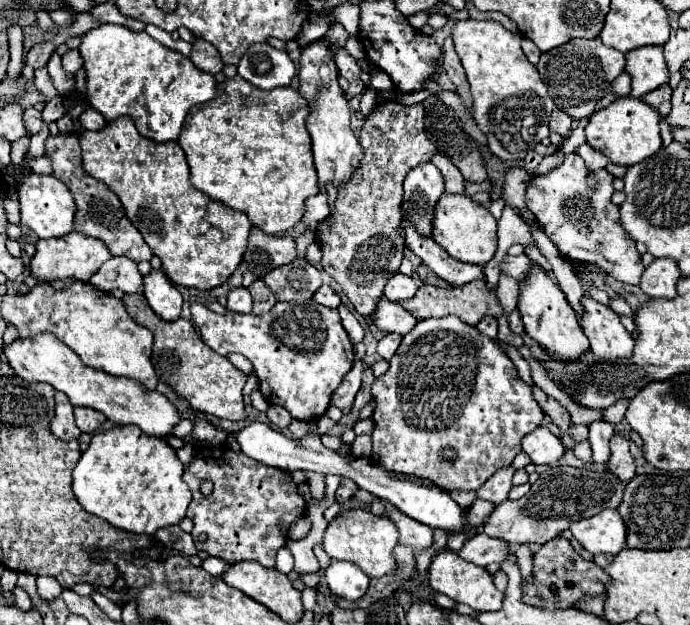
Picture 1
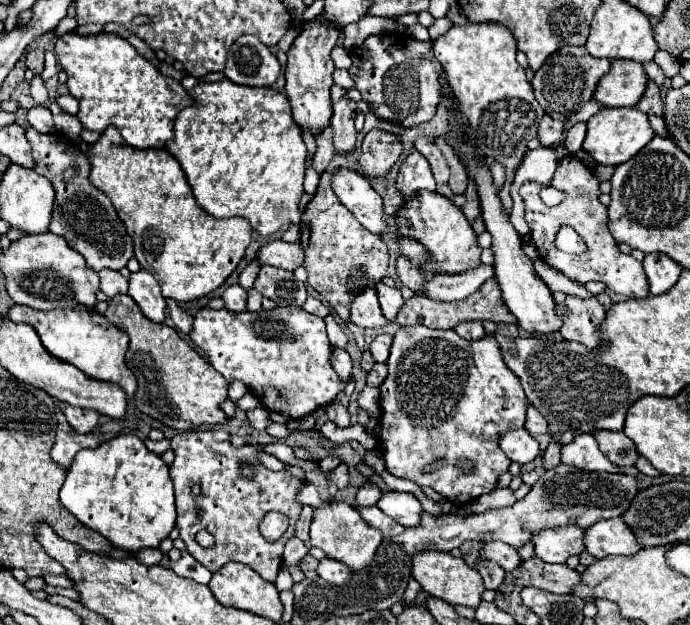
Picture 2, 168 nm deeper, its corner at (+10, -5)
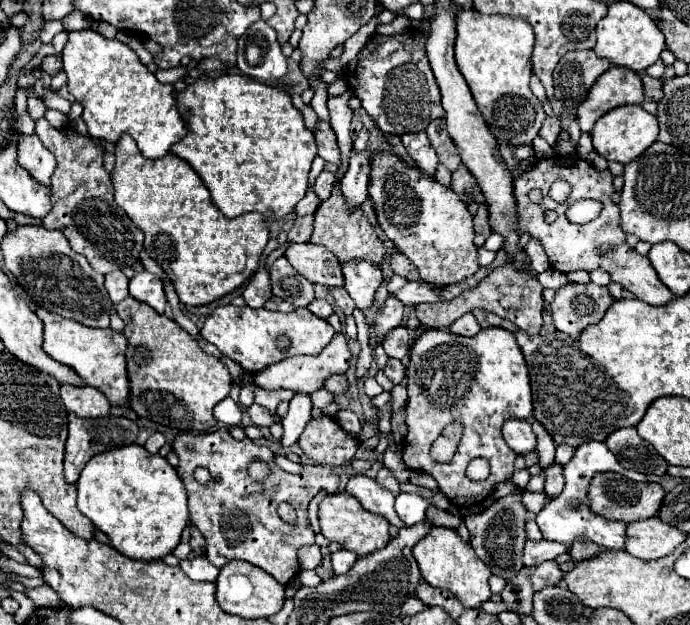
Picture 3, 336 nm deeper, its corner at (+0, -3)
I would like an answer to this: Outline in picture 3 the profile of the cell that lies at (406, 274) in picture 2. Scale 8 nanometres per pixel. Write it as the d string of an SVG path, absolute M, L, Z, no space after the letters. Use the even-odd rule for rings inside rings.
M397 250L391 252L389 254L389 264L391 264L395 274L399 274L399 276L411 280L411 282L421 282L421 276L419 276L419 272L415 272L415 266L401 252L397 252Z

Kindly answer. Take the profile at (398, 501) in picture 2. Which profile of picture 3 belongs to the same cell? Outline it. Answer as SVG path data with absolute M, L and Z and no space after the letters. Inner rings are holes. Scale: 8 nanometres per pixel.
M435 490L431 498L423 498L423 496L417 496L417 494L403 494L401 492L397 496L397 500L395 500L395 512L405 522L405 526L423 522L425 520L425 512L427 512L429 506L437 506L441 510L447 510L449 500L439 490Z

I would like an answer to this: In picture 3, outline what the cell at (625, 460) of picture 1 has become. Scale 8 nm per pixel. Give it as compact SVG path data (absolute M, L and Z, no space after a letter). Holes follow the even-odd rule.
M619 428L607 440L607 448L617 456L619 464L629 470L637 470L643 474L657 474L663 476L667 472L667 462L663 456L647 444L635 428Z

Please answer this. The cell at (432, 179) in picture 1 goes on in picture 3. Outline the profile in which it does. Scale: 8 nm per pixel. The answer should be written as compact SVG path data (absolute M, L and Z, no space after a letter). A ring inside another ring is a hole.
M417 132L417 134L403 134L401 136L403 146L407 148L407 152L417 160L421 172L425 172L427 176L433 176L433 170L439 164L439 158L435 154L435 148L429 144L427 134L425 132Z

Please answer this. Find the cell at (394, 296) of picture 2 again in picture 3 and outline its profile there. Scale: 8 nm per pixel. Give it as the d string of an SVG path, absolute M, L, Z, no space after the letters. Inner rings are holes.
M389 296L381 308L381 314L375 316L375 340L383 342L385 334L389 330L393 330L395 326L403 324L403 304L399 304L399 300L395 300L393 296Z

